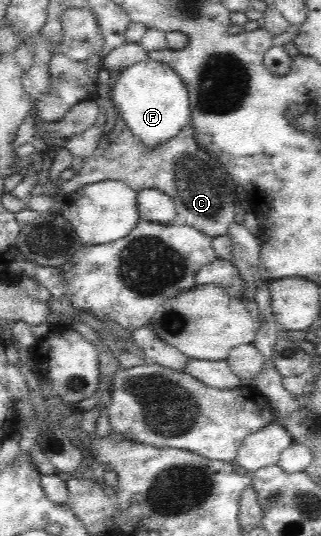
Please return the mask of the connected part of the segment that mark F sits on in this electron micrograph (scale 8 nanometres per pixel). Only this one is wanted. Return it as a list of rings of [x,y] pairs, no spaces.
[[[146,58],[128,66],[114,74],[111,95],[115,108],[128,128],[147,148],[171,140],[184,126],[192,122],[187,88],[182,78],[168,64]]]

